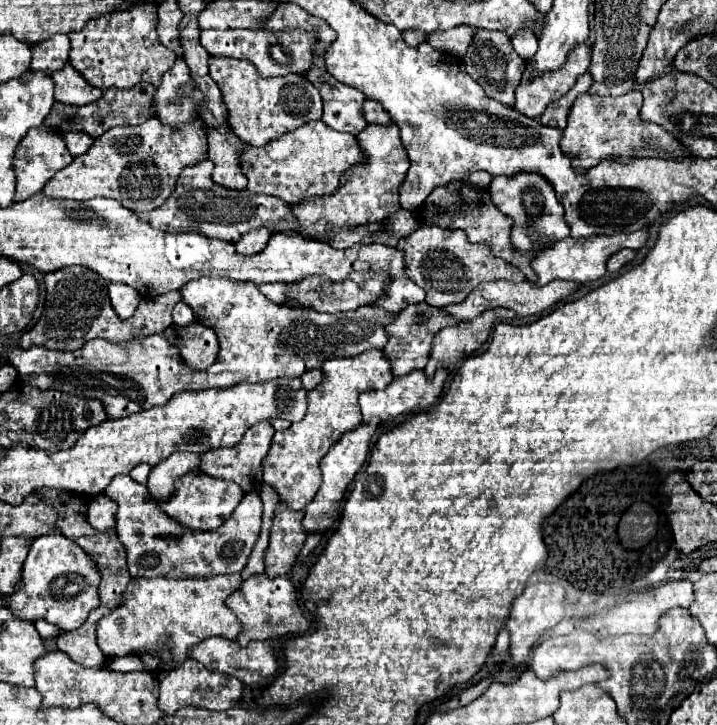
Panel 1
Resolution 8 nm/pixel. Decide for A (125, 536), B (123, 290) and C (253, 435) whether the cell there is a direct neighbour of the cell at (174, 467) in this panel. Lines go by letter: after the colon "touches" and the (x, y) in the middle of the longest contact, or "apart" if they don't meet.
A: touches (150, 494)
B: apart
C: touches (200, 464)

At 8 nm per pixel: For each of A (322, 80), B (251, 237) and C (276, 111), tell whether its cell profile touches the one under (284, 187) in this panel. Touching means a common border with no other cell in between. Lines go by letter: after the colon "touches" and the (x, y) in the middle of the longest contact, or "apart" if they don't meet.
A: touches (336, 129)
B: apart
C: touches (282, 134)

